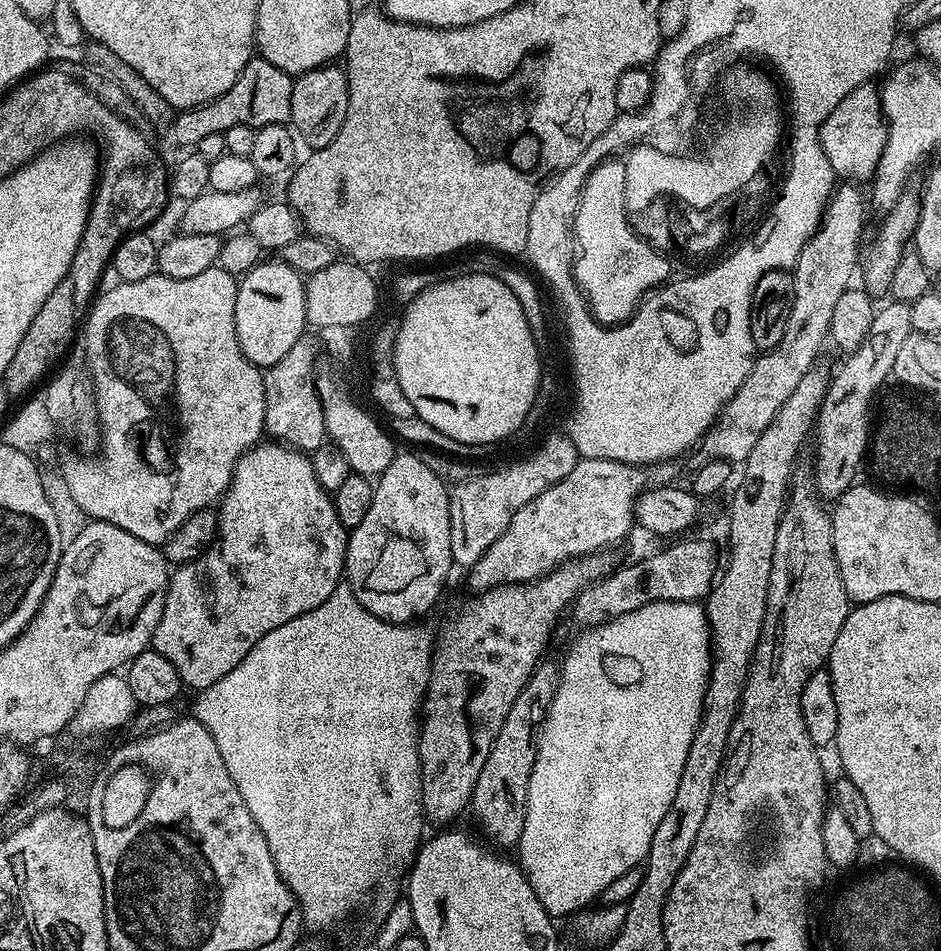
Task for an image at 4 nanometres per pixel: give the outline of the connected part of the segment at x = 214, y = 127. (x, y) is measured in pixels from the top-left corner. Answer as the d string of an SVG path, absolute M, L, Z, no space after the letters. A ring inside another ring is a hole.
M253 58L248 61L242 74L238 74L234 86L230 86L226 94L197 108L177 111L172 117L170 139L176 144L181 144L184 150L192 150L198 142L202 142L202 138L206 138L206 134L224 133L226 130L234 130L234 126L250 126L257 129L271 124L287 125L292 119L290 114L292 81L293 77L278 70L278 66Z

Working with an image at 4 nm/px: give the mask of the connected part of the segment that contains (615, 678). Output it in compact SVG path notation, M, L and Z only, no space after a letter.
M653 600L638 610L626 612L613 620L607 620L605 624L581 632L584 633L569 646L568 653L564 656L564 665L559 665L560 681L544 719L544 727L540 729L540 737L536 739L534 770L530 770L530 790L526 794L526 822L518 845L518 863L523 874L530 882L534 894L538 894L538 902L542 902L548 915L553 918L587 909L595 896L596 899L603 897L606 886L610 886L614 878L619 878L647 861L650 838L654 838L658 822L662 822L666 810L670 810L670 802L674 802L674 793L678 791L678 778L682 778L682 766L686 766L690 742L694 742L694 734L704 713L708 672L712 668L712 638L708 630L708 616L699 603L691 600Z

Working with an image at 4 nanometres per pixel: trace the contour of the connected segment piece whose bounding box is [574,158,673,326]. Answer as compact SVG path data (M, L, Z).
M620 158L603 160L586 178L576 211L574 244L578 249L574 260L576 282L588 301L589 309L605 326L627 321L650 290L663 285L673 275L673 261L637 236L628 219L626 170L624 160Z

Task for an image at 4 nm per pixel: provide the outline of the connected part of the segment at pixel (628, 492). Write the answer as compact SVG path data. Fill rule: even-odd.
M595 458L577 459L574 470L562 478L554 486L542 490L538 498L526 502L522 510L510 518L510 526L482 554L482 558L467 569L468 584L473 593L485 592L488 588L496 588L500 584L525 584L527 580L536 580L553 568L574 560L577 556L587 556L590 552L607 549L607 544L616 544L631 528L634 528L636 502L641 492L649 487L650 480L639 464L623 464L617 460L598 460Z

